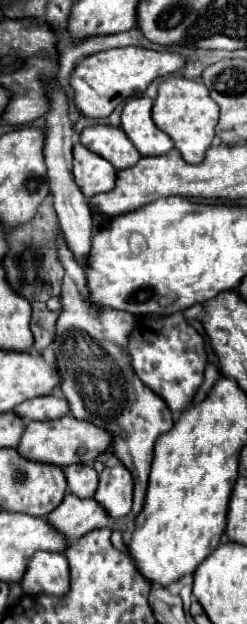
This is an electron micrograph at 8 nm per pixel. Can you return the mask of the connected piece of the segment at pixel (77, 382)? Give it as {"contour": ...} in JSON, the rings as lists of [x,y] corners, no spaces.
{"contour":[[[57,234],[57,260],[65,268],[61,286],[61,312],[57,318],[57,336],[53,342],[57,372],[61,376],[61,392],[69,402],[71,414],[77,420],[87,420],[111,432],[111,448],[115,458],[133,474],[135,482],[135,510],[139,514],[145,502],[149,468],[153,462],[153,446],[159,434],[173,428],[171,410],[161,396],[145,386],[131,366],[127,342],[137,318],[117,310],[93,310],[87,302],[85,270],[77,264],[63,234]]]}

